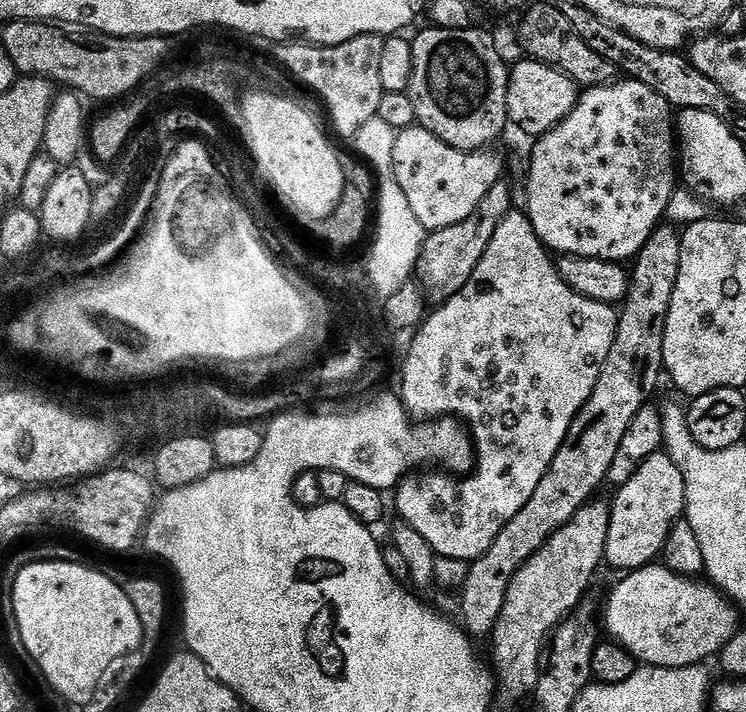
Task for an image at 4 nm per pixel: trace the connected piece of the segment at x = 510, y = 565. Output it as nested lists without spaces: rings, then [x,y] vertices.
[[[661,226],[642,246],[630,268],[628,296],[618,312],[614,342],[610,354],[600,371],[598,382],[582,410],[574,418],[566,434],[566,442],[558,450],[546,478],[538,482],[530,502],[518,510],[510,522],[494,538],[494,546],[486,550],[468,566],[468,577],[459,589],[460,612],[464,615],[462,627],[469,636],[491,637],[506,602],[507,587],[514,574],[548,541],[578,510],[597,495],[596,492],[608,479],[610,466],[618,454],[618,445],[634,414],[649,403],[652,391],[660,384],[664,371],[664,331],[670,314],[670,298],[678,282],[678,266],[682,262],[681,233],[672,226]]]

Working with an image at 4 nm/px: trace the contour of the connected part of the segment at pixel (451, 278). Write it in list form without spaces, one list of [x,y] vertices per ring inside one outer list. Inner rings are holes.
[[[501,182],[492,187],[482,202],[478,202],[478,210],[474,210],[470,218],[437,232],[427,233],[416,272],[419,283],[433,301],[449,300],[458,294],[458,290],[462,290],[462,286],[466,286],[466,282],[470,282],[470,274],[474,274],[478,262],[482,262],[482,254],[486,254],[486,246],[490,246],[490,238],[494,238],[494,230],[498,230],[502,218],[506,218],[513,208],[512,188],[507,182]]]

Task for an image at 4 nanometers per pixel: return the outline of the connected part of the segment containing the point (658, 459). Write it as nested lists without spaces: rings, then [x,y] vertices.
[[[661,450],[650,454],[638,466],[638,474],[630,482],[619,485],[615,492],[616,497],[610,500],[610,534],[606,534],[604,559],[607,567],[621,568],[621,573],[637,572],[661,559],[666,538],[685,515],[686,482],[682,470]]]

